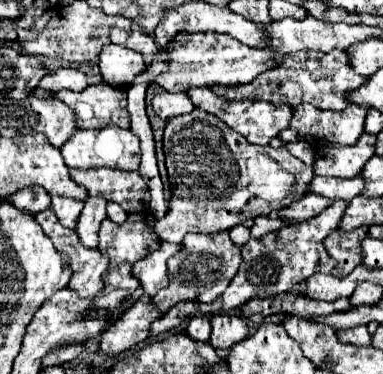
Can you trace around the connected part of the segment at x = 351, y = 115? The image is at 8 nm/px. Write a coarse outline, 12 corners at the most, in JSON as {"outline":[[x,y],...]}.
{"outline":[[295,106],[289,128],[311,145],[351,146],[367,106]]}

